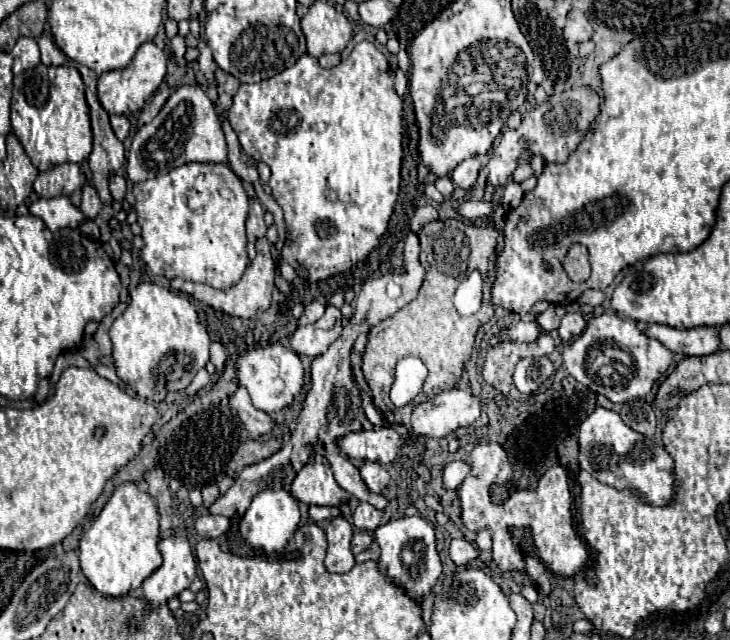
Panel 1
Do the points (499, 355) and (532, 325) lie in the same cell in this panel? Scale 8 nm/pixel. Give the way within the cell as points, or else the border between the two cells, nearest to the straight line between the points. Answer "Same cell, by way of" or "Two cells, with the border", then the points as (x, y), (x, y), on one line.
Two cells, with the border (489, 347), (496, 346), (496, 344), (498, 344), (498, 342), (501, 342), (503, 339), (532, 343), (535, 342), (539, 337), (541, 337), (541, 333)

